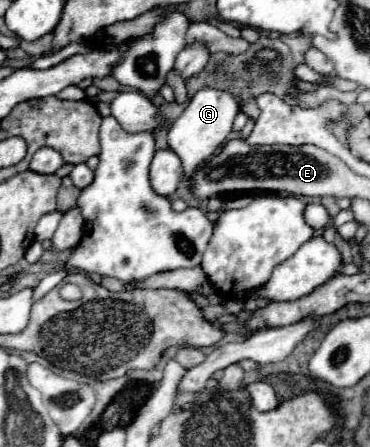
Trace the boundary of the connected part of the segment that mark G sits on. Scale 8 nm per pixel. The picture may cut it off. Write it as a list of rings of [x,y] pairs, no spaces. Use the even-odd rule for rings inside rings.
[[[203,87],[189,99],[183,115],[171,123],[169,135],[167,135],[169,147],[179,155],[179,159],[183,163],[185,177],[191,177],[203,161],[213,157],[213,153],[219,149],[219,145],[233,131],[233,121],[239,111],[241,109],[231,93],[213,89],[213,87]]]

